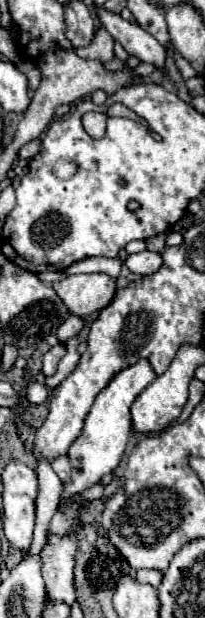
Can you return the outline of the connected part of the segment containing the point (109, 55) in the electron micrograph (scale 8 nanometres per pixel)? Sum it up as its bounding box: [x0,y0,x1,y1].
[75,28,115,64]

